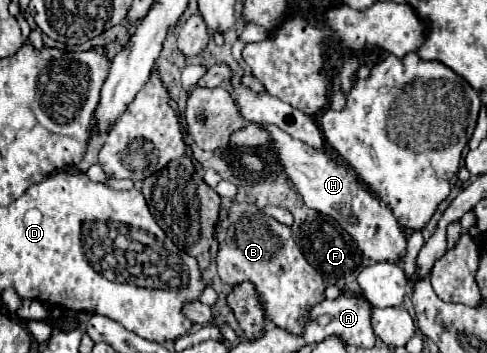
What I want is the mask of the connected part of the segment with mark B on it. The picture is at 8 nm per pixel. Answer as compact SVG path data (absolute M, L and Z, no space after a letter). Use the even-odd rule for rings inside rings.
M233 199L225 219L215 225L215 237L219 241L217 271L221 281L231 287L245 281L253 283L265 317L289 333L301 333L309 309L325 299L325 283L295 245L291 229L265 215L255 203Z

